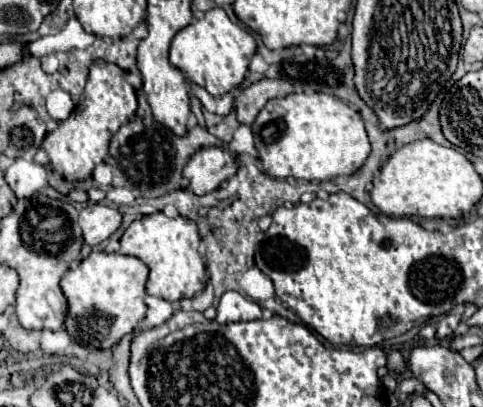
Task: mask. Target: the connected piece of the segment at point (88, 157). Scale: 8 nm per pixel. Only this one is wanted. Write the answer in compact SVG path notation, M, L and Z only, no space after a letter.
M94 60L82 100L68 116L68 120L60 122L56 130L48 132L42 142L42 150L48 154L52 170L70 182L90 178L94 166L108 158L108 144L112 134L134 116L137 108L137 93L126 80L126 72L112 62Z

